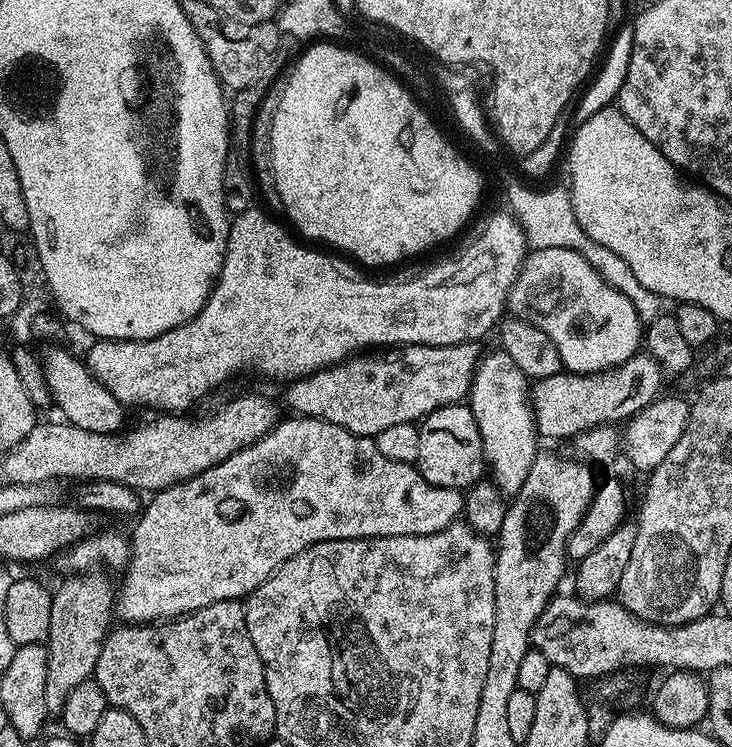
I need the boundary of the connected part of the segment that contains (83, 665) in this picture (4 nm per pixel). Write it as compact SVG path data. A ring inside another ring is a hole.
M100 574L69 575L69 580L62 581L60 589L52 592L44 699L50 714L60 713L74 686L82 686L82 682L93 679L98 666L98 654L102 654L104 640L113 623L111 620L114 620L114 584L96 575Z

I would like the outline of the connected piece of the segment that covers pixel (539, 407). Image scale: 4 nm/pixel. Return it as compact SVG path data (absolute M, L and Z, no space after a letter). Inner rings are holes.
M641 350L635 356L622 362L616 368L608 368L605 372L589 372L577 374L567 370L561 370L550 378L542 378L535 381L530 388L532 401L532 416L536 420L536 430L541 437L549 436L552 440L564 440L575 438L579 432L585 432L591 428L597 428L603 424L613 426L621 422L627 422L637 416L647 404L652 403L661 395L660 376L662 369L655 358L649 356L647 351Z

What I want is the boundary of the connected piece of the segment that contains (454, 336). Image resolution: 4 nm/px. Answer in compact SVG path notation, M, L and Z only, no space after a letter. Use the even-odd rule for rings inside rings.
M253 206L244 212L237 212L231 217L228 225L228 245L224 251L224 261L220 267L220 273L216 276L216 283L208 300L202 306L202 310L194 318L190 318L190 322L186 322L174 330L166 330L166 334L158 334L152 340L102 340L96 338L91 341L92 345L88 348L88 356L86 355L87 366L92 371L92 376L98 382L102 382L102 386L106 386L106 390L110 390L110 394L114 394L114 398L118 398L120 404L125 406L145 404L148 408L160 408L156 410L164 414L184 414L189 411L187 408L194 407L203 396L208 396L215 388L222 387L231 376L238 375L243 368L253 368L260 376L273 376L276 380L285 379L284 381L291 382L299 380L301 376L308 376L311 372L329 368L331 364L339 364L341 360L355 357L357 354L363 353L360 352L363 348L384 350L389 346L405 344L450 346L451 344L483 341L483 336L491 328L493 331L505 315L508 307L508 295L524 266L524 258L530 251L528 239L520 229L520 223L516 221L511 211L503 210L504 212L494 213L485 222L484 229L465 248L458 249L453 256L448 256L445 260L430 265L421 276L412 276L409 280L400 280L397 284L391 284L388 280L371 280L370 277L363 276L360 273L363 271L355 263L349 262L339 255L329 254L327 251L317 250L312 246L305 246L295 235L288 236L289 229L283 223L280 225L278 221L271 220L267 216L269 213L263 207L260 207L261 209L259 207Z

